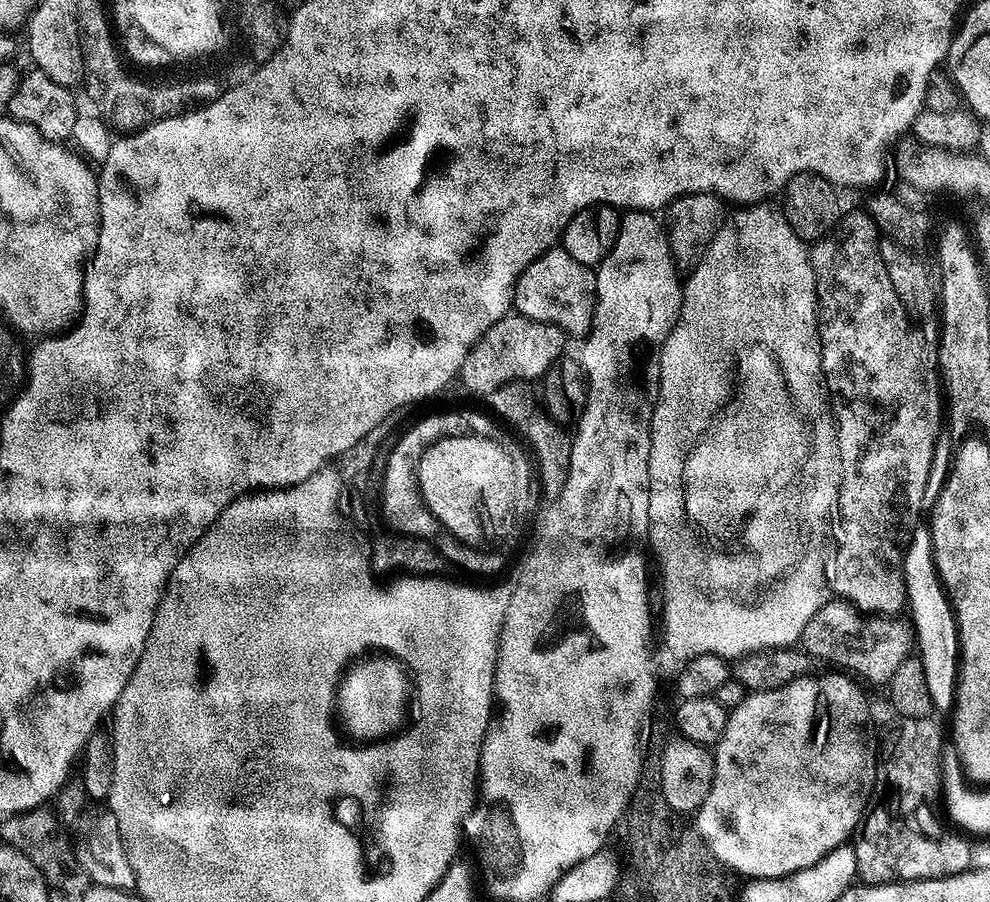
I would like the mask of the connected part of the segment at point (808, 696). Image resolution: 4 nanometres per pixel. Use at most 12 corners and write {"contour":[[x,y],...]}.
{"contour":[[851,675],[748,692],[696,833],[748,880],[855,833],[874,768]]}

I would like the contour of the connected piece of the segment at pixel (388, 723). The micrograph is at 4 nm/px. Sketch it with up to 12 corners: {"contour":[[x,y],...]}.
{"contour":[[384,656],[343,673],[334,708],[356,742],[391,737],[410,676]]}

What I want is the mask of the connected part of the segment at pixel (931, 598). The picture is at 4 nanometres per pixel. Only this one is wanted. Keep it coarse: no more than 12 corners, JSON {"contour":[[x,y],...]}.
{"contour":[[932,533],[902,561],[914,648],[930,702],[951,713],[960,641],[936,575]]}

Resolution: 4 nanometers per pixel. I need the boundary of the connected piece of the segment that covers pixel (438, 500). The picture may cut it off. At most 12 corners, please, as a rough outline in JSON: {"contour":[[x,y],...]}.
{"contour":[[434,442],[416,467],[424,505],[469,548],[508,504],[503,443]]}

